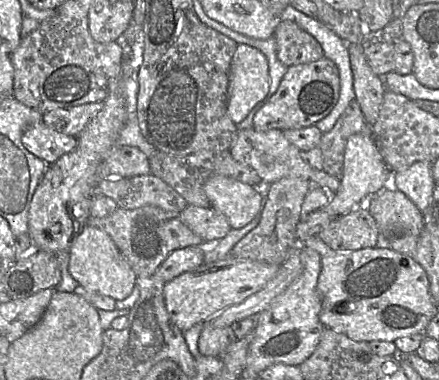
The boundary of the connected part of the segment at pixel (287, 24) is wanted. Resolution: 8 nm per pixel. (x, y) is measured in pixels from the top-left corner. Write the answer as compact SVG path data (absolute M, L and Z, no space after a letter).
M280 20L273 37L277 57L287 67L316 62L324 57L320 43L295 22Z

